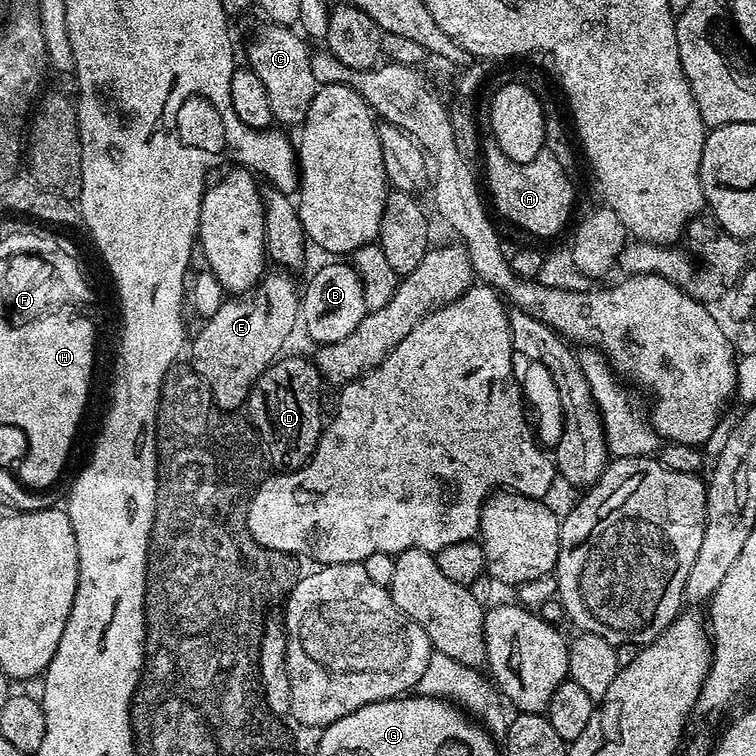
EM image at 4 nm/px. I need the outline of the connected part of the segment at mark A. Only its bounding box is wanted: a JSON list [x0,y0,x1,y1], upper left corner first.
[479,131,573,236]

